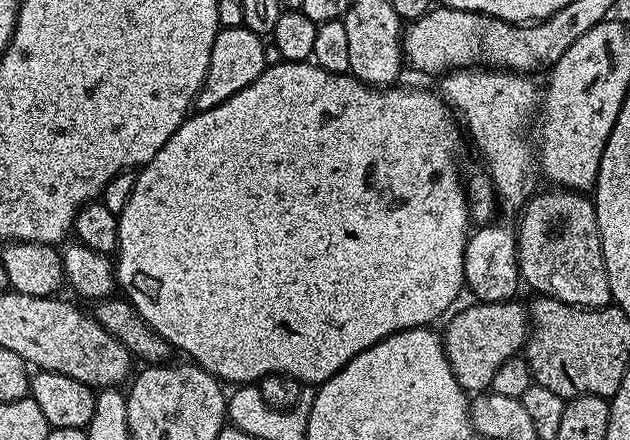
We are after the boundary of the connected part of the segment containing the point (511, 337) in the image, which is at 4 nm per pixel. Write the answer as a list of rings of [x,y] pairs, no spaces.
[[[521,300],[474,301],[472,305],[466,310],[458,309],[448,319],[450,322],[443,329],[445,355],[466,392],[485,392],[492,387],[499,364],[522,353],[525,340],[529,337],[531,321],[526,303],[521,303]]]

